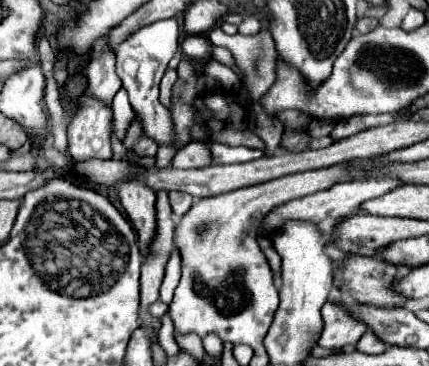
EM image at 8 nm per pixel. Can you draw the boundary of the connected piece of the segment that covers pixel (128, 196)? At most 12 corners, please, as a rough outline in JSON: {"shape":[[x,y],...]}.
{"shape":[[119,185],[119,197],[147,251],[155,237],[155,191]]}

